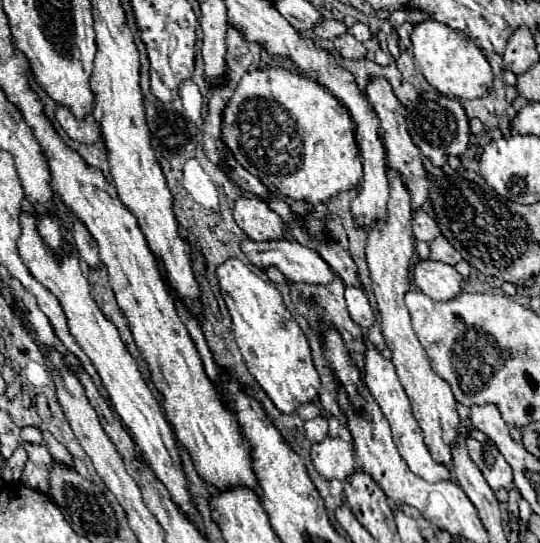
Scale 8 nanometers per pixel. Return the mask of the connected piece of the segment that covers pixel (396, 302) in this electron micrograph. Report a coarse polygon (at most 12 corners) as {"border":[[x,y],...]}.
{"border":[[386,168],[386,220],[366,260],[398,378],[424,442],[454,472],[460,416],[430,368],[404,294],[414,254],[410,190]]}

